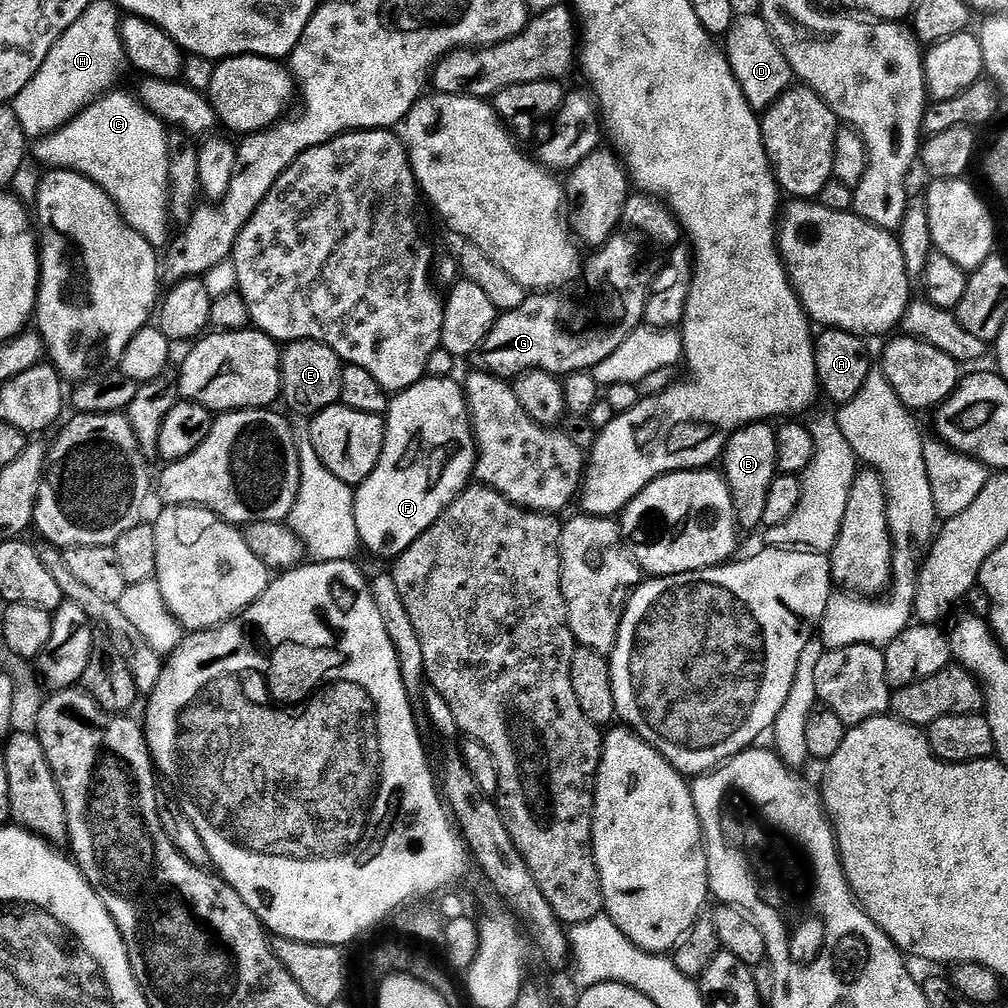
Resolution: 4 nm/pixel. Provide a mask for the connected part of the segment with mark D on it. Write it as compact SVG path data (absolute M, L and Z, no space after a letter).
M737 15L722 47L728 57L730 70L753 112L757 114L767 112L771 104L778 102L782 93L793 87L794 73L790 62L763 16Z

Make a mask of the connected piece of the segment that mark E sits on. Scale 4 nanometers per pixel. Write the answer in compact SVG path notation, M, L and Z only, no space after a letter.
M294 340L285 343L282 348L280 357L280 391L282 393L282 404L289 408L289 413L297 412L300 416L311 418L319 414L322 410L326 410L330 406L340 403L340 395L342 394L342 370L345 363L338 354L334 354L334 350L330 350L330 346L326 346L322 342L314 342L313 340Z

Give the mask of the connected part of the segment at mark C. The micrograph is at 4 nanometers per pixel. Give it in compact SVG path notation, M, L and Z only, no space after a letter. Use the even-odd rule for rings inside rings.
M121 90L113 91L111 94L105 94L99 100L95 100L93 104L89 104L80 115L75 116L69 124L65 124L59 131L52 133L47 138L40 138L34 144L34 156L41 160L45 165L43 166L48 170L63 170L65 172L77 172L86 178L90 178L90 182L94 182L102 191L112 199L116 204L117 210L120 211L120 217L126 221L132 229L138 234L142 234L142 238L146 238L146 242L150 242L152 247L160 250L169 243L170 235L168 236L168 224L170 225L169 217L169 186L168 179L170 178L170 170L168 169L168 154L167 154L167 138L168 133L165 125L158 119L153 112L149 112L144 107L143 103L135 95L127 96L126 93L120 92Z

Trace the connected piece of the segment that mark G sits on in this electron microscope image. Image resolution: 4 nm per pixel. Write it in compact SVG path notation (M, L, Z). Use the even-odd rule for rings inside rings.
M614 234L603 248L593 251L588 260L588 292L600 296L604 304L612 300L600 312L600 321L587 332L584 328L572 329L572 312L566 305L556 308L555 295L532 294L514 310L503 313L497 319L490 334L482 342L478 359L483 371L501 378L515 378L524 372L551 372L563 378L570 372L586 372L610 358L635 328L644 324L644 311L652 283L656 281L657 269L649 272L640 268L645 258L637 258L639 243L630 242L621 234Z

